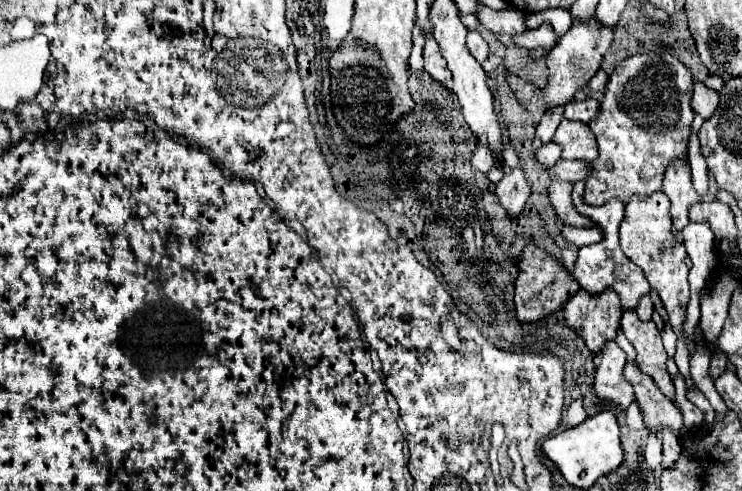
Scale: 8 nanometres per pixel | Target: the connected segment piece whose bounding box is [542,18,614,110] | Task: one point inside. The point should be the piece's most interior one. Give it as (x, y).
(571, 63)

